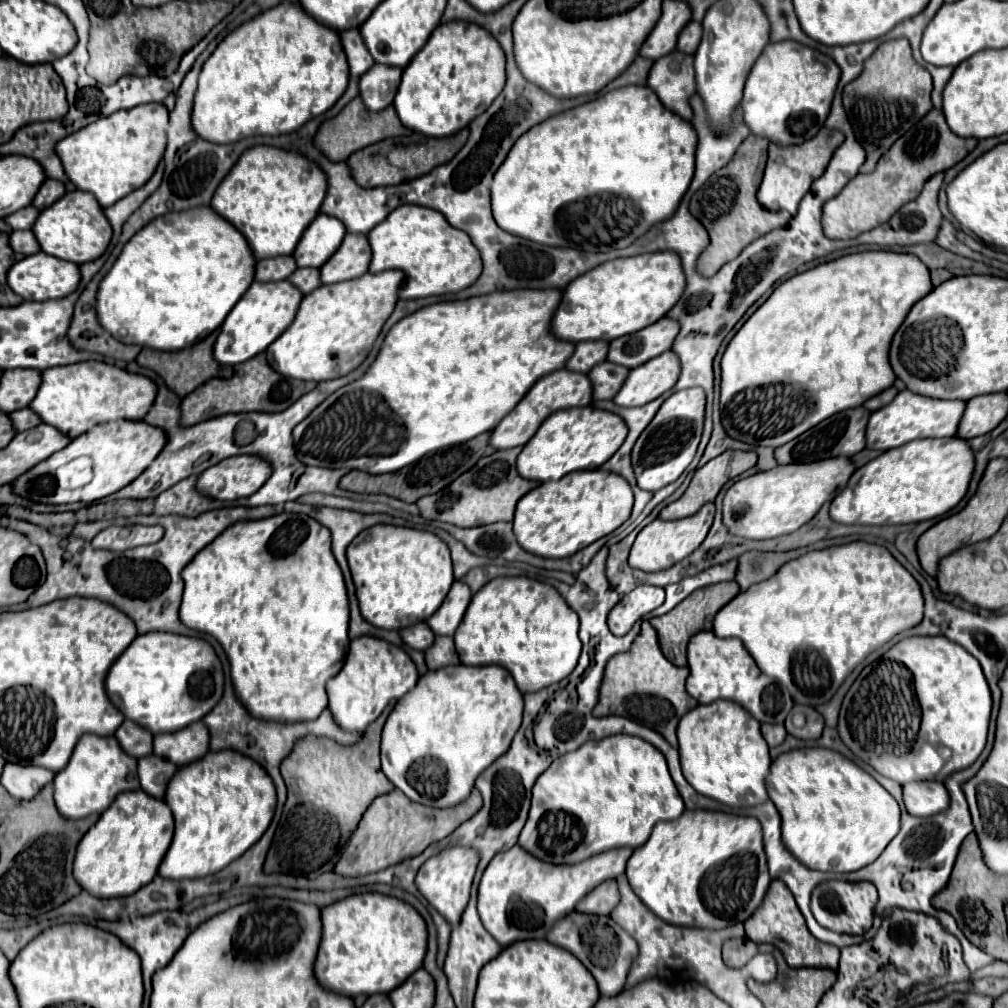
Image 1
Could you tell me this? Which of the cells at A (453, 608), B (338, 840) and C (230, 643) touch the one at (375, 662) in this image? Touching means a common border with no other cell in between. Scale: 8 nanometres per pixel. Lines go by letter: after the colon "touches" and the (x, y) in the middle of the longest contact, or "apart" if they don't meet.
A: apart
B: touches (371, 723)
C: touches (335, 675)

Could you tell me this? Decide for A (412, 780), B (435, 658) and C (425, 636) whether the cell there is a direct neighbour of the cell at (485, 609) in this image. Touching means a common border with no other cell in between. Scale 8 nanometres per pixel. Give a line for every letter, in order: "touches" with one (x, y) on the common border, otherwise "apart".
A: touches (501, 667)
B: touches (456, 651)
C: apart

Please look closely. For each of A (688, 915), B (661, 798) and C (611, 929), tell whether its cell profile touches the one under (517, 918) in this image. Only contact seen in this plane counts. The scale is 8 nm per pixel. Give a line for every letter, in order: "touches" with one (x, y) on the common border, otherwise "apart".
A: touches (627, 861)
B: touches (569, 864)
C: touches (557, 922)

